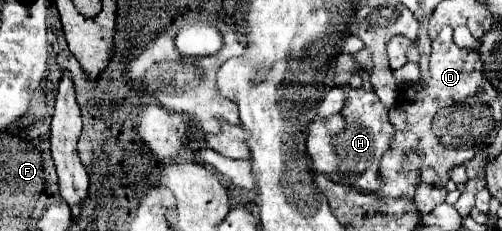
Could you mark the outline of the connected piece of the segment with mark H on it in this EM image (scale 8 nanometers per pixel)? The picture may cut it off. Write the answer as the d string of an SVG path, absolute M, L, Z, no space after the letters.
M348 88L344 108L328 118L316 118L308 126L306 150L312 158L314 170L326 174L332 182L344 182L362 192L378 188L378 162L392 144L394 128L388 122L388 110L382 108L374 90Z

